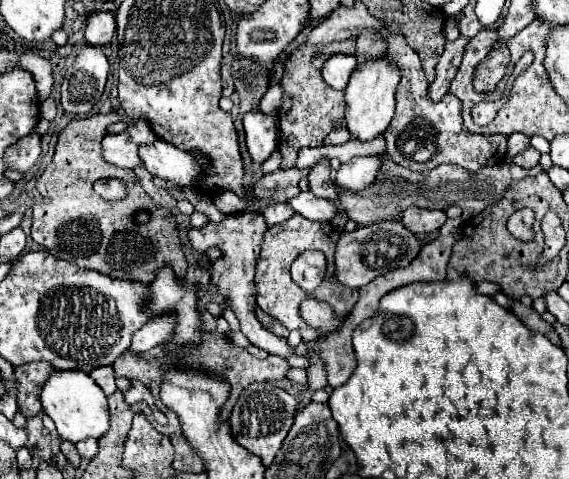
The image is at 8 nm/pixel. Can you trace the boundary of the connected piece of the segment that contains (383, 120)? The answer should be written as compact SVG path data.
M384 57L378 61L360 63L358 69L352 73L344 93L346 93L346 127L354 139L370 141L386 131L386 127L394 117L394 105L396 105L394 93L398 77L400 77L398 69L390 65Z

